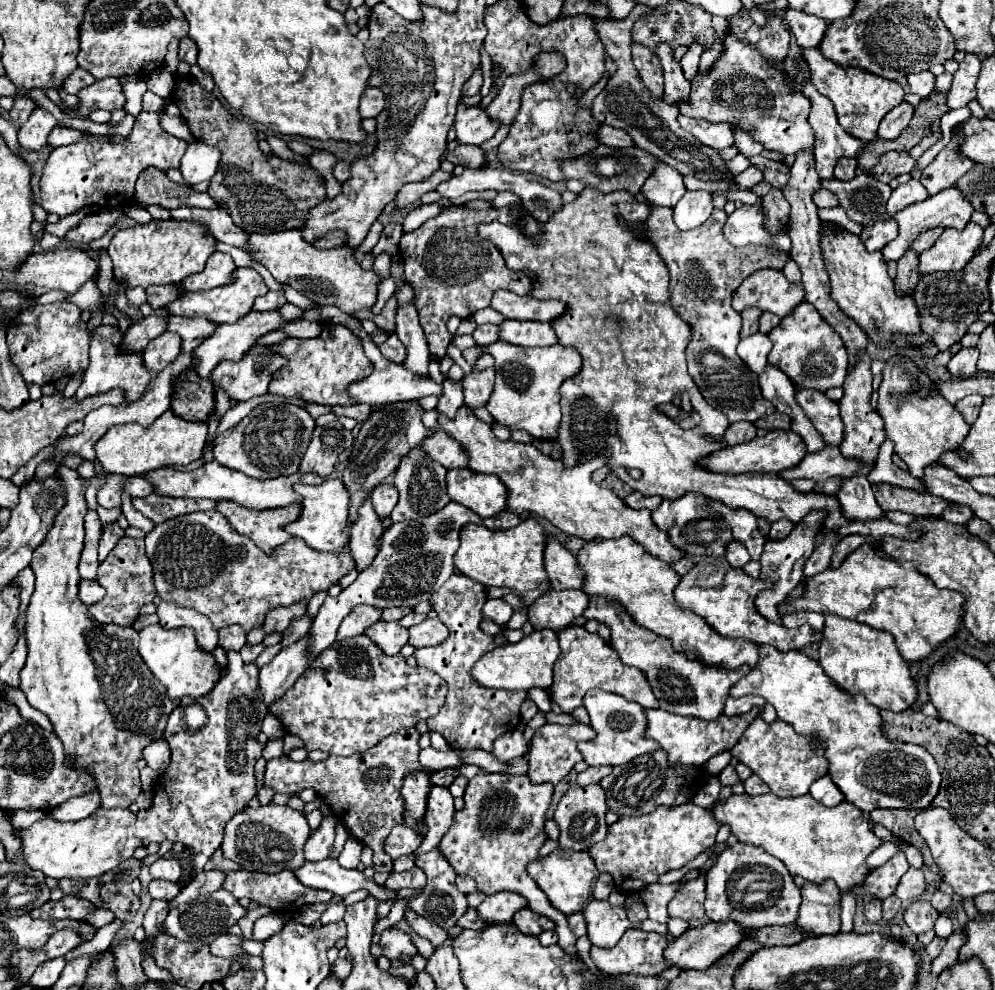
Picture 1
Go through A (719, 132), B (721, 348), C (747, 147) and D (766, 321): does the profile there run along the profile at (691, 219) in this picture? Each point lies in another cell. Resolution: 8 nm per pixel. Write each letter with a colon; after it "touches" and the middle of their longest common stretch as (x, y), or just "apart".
A: apart
B: touches (688, 229)
C: apart
D: apart

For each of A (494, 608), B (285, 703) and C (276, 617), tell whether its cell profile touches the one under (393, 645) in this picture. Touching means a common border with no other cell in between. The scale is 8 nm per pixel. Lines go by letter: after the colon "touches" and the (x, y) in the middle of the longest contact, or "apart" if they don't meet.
A: apart
B: touches (379, 646)
C: apart

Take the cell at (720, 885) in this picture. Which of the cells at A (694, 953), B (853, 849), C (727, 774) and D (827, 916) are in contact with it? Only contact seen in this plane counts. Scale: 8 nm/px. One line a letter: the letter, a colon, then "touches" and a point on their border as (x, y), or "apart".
A: touches (732, 920)
B: touches (769, 854)
C: apart
D: touches (799, 904)

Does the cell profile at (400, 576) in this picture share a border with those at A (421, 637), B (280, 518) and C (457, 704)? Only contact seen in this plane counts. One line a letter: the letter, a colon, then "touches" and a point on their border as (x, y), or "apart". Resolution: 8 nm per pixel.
A: apart
B: apart
C: touches (441, 586)

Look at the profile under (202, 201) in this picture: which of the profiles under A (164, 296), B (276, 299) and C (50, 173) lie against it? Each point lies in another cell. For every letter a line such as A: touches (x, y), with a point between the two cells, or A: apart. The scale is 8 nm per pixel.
A: apart
B: apart
C: touches (139, 174)

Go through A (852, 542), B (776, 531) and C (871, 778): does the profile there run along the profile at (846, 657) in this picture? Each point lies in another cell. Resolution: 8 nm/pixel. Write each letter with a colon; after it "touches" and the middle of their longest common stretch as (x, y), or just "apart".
A: apart
B: apart
C: touches (844, 689)

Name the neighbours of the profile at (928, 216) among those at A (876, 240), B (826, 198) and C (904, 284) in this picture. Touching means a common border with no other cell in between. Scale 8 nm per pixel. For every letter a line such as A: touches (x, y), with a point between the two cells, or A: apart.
A: touches (897, 234)
B: apart
C: touches (903, 252)

